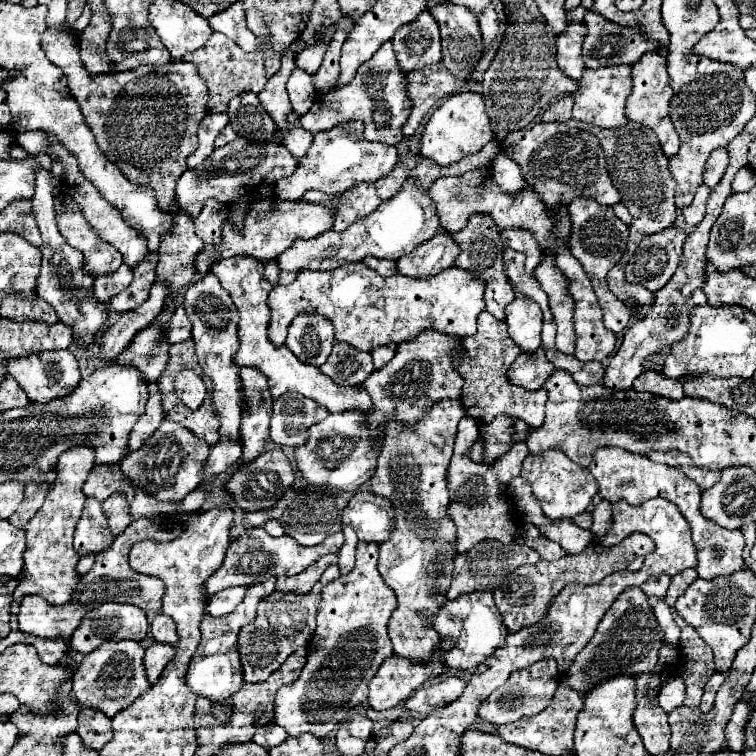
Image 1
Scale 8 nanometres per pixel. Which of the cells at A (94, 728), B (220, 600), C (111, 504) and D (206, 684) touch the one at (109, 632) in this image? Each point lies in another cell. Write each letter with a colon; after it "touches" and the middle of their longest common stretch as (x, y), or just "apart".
A: apart
B: apart
C: apart
D: apart

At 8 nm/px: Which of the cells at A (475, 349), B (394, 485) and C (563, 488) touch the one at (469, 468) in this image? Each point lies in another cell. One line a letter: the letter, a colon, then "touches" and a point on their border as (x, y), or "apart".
A: touches (472, 418)
B: touches (447, 487)
C: touches (521, 463)

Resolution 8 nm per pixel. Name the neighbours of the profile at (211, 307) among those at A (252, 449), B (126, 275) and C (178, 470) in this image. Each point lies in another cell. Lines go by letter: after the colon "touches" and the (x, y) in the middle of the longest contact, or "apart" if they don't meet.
A: touches (239, 438)
B: apart
C: touches (204, 464)

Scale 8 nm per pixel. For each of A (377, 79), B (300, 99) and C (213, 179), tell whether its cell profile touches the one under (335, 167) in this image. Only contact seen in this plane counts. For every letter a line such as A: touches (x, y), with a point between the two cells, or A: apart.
A: touches (363, 131)
B: apart
C: touches (287, 175)

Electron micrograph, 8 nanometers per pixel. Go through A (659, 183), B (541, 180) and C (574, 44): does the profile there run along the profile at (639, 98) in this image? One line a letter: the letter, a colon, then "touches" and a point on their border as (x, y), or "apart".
A: touches (653, 134)
B: apart
C: apart

